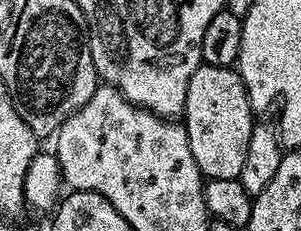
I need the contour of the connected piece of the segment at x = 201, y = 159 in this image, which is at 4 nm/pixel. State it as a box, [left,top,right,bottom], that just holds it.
[181,63,255,179]

